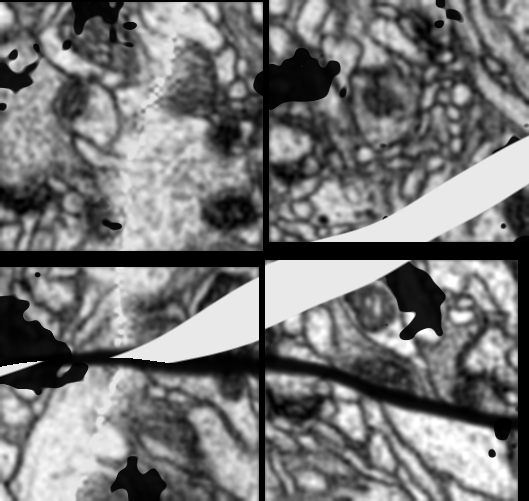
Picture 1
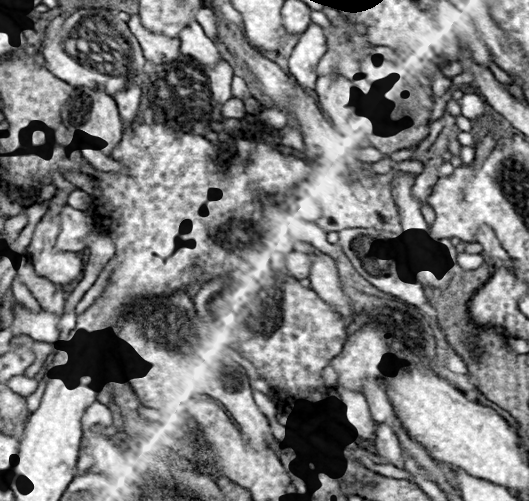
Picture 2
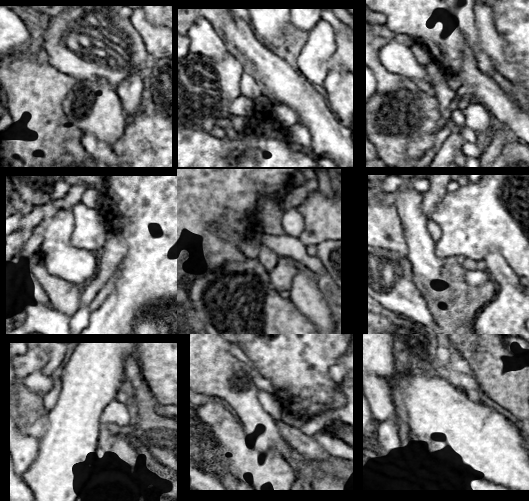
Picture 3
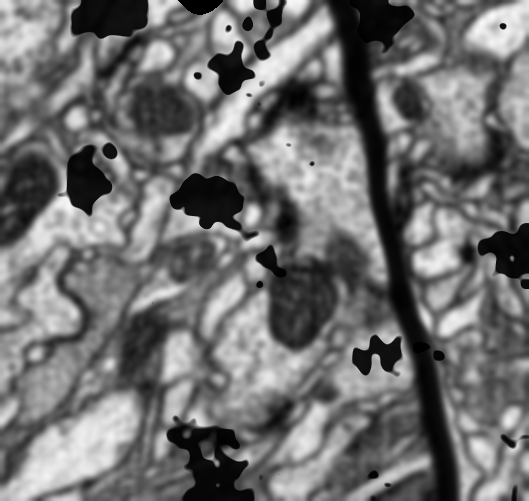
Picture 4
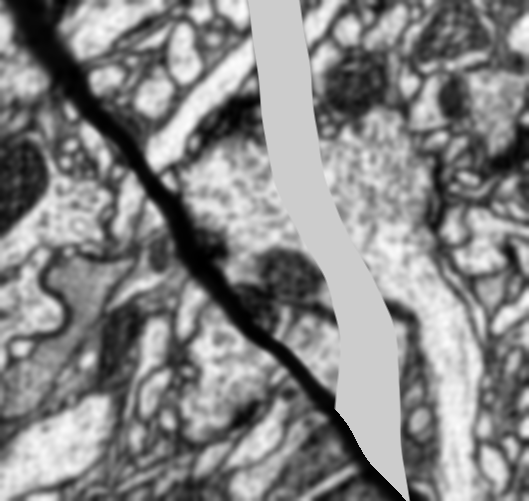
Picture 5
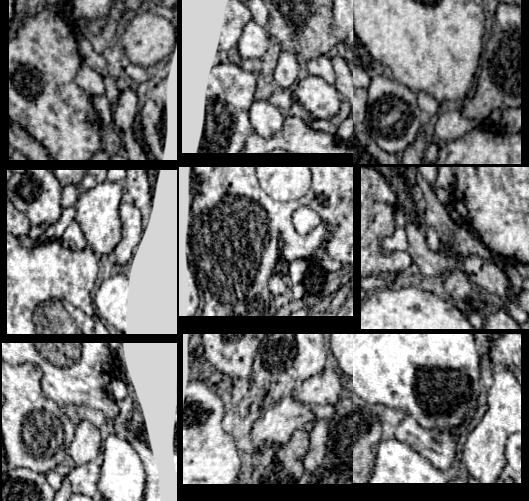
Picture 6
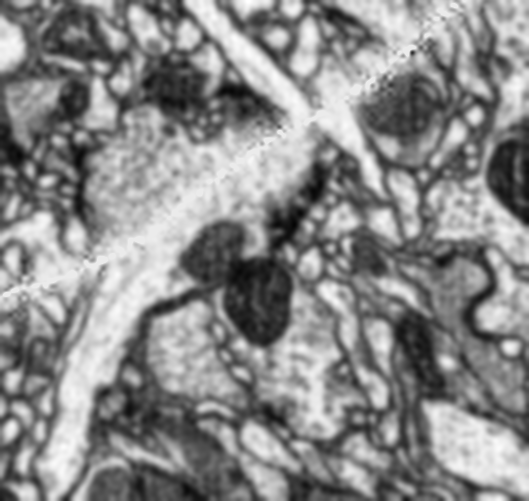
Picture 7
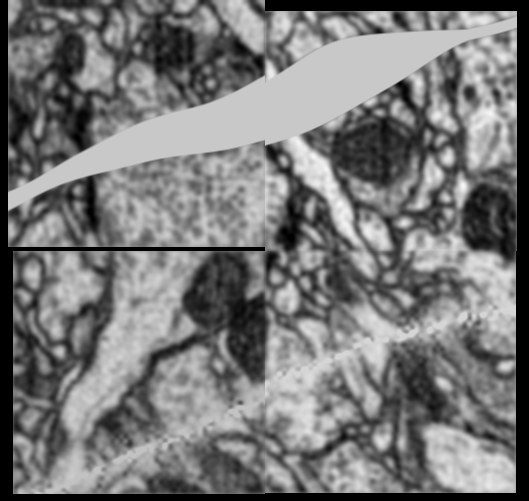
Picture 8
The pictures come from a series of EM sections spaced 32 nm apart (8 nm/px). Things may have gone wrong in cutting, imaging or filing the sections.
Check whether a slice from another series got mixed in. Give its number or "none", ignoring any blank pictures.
6

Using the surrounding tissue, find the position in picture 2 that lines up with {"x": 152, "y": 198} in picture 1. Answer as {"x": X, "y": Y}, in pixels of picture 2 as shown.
{"x": 158, "y": 222}

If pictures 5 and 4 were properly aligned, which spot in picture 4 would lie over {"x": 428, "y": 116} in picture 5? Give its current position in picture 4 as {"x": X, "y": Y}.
{"x": 387, "y": 117}

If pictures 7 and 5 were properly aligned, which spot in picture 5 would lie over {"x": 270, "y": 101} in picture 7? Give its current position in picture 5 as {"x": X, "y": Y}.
{"x": 215, "y": 108}

